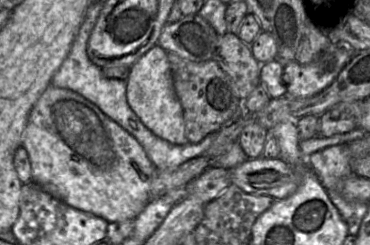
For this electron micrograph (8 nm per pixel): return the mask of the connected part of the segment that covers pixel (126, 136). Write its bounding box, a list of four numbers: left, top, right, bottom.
[22,85,156,221]

